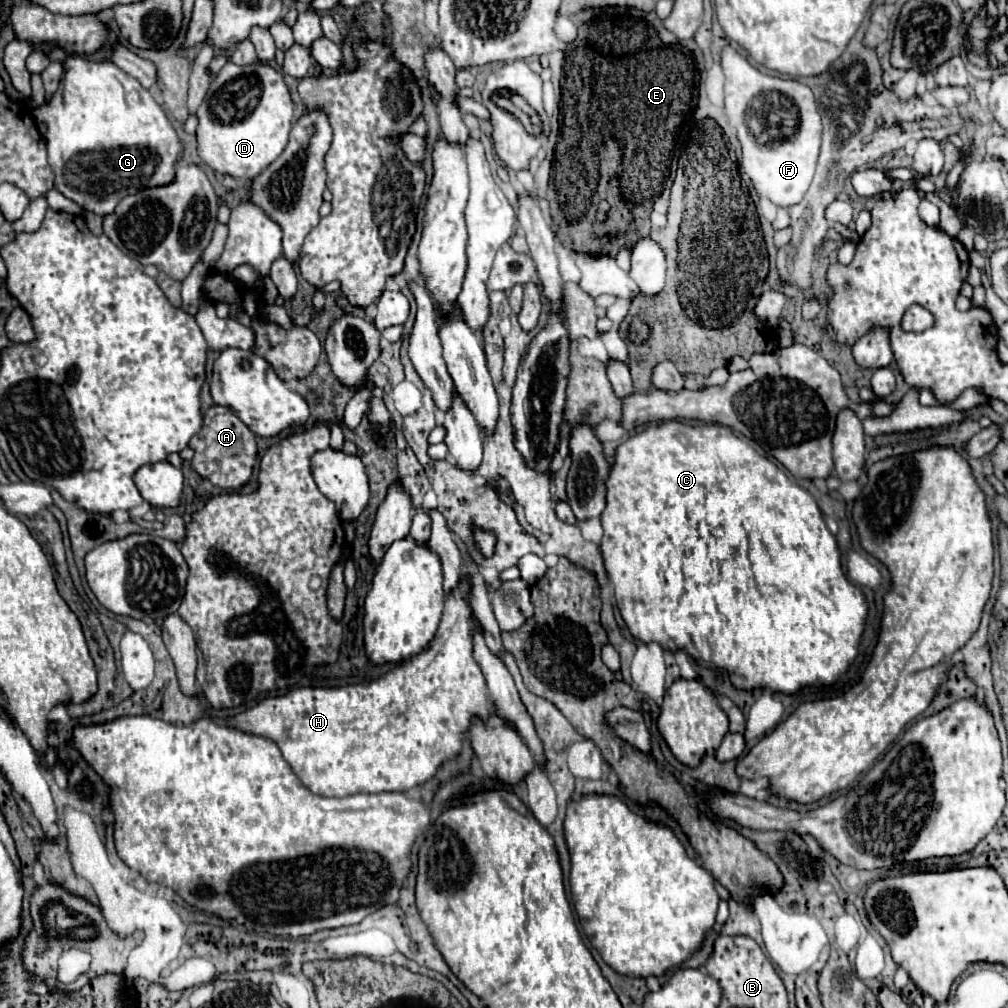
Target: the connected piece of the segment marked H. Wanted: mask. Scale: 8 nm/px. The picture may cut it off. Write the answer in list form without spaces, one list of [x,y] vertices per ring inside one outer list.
[[[461,574],[457,588],[445,594],[443,620],[429,648],[395,666],[379,680],[343,688],[295,688],[283,696],[261,700],[255,708],[231,718],[229,724],[243,732],[271,738],[303,786],[319,796],[403,792],[425,784],[447,760],[461,754],[471,720],[489,720],[493,708],[487,698],[485,676],[473,658],[473,634],[481,624],[473,614],[469,596],[471,584]]]

